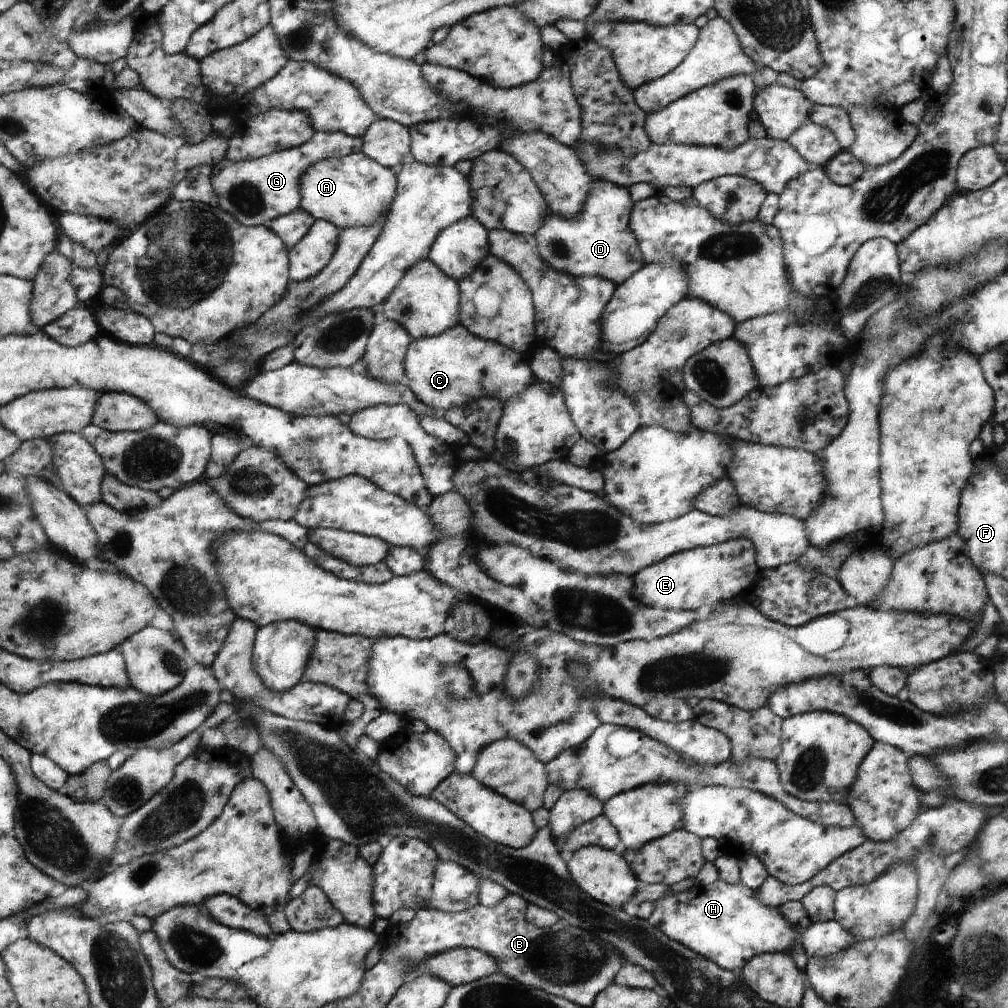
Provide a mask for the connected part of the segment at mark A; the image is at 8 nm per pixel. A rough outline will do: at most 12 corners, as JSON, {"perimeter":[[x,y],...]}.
{"perimeter":[[360,151],[320,160],[300,207],[340,229],[383,226],[398,176]]}

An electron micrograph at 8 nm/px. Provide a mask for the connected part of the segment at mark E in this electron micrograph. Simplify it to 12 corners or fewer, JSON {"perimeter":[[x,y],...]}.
{"perimeter":[[746,538],[677,552],[634,575],[640,604],[694,612],[758,578]]}

